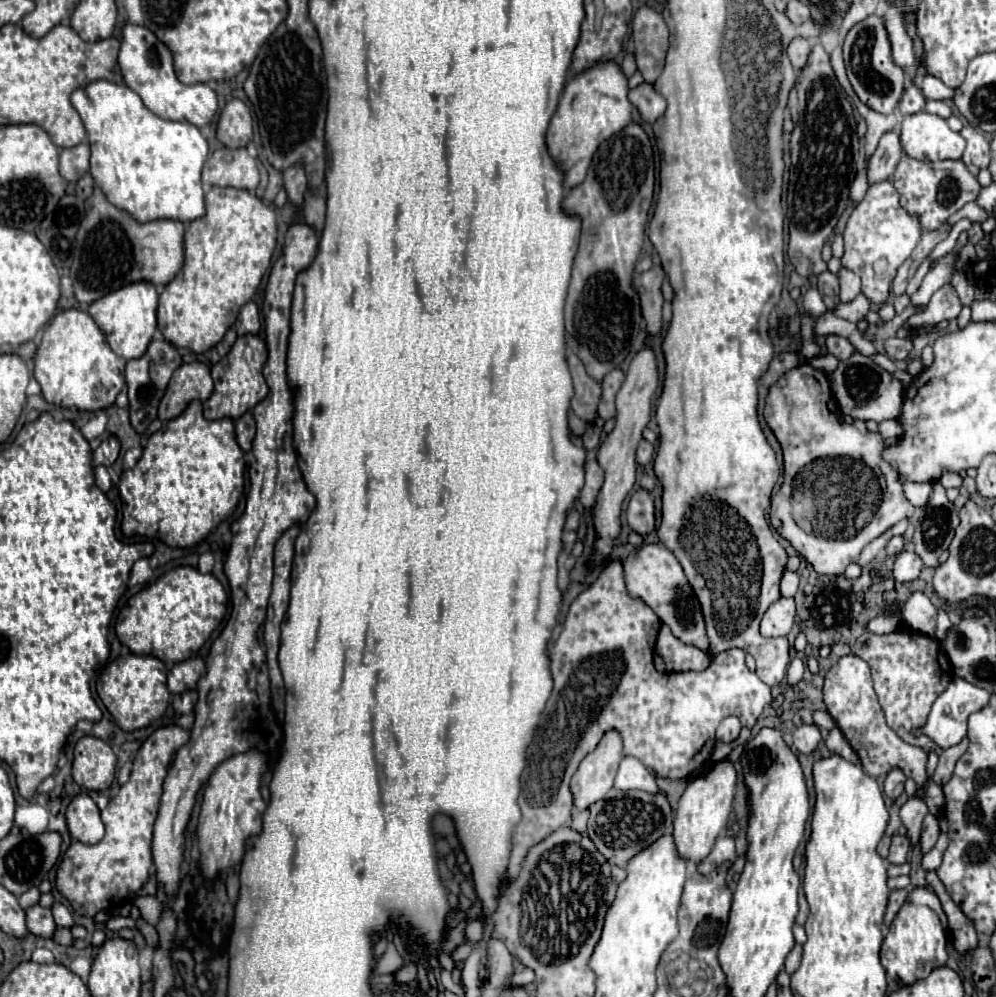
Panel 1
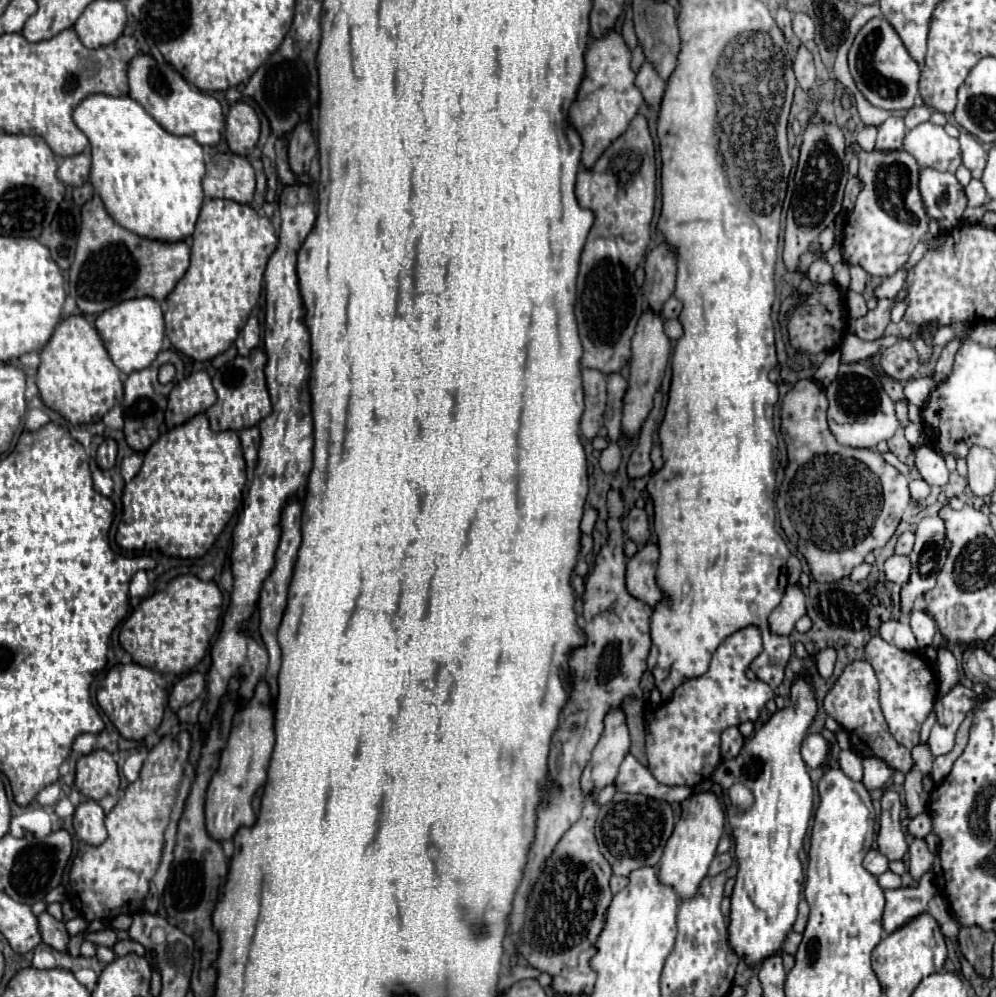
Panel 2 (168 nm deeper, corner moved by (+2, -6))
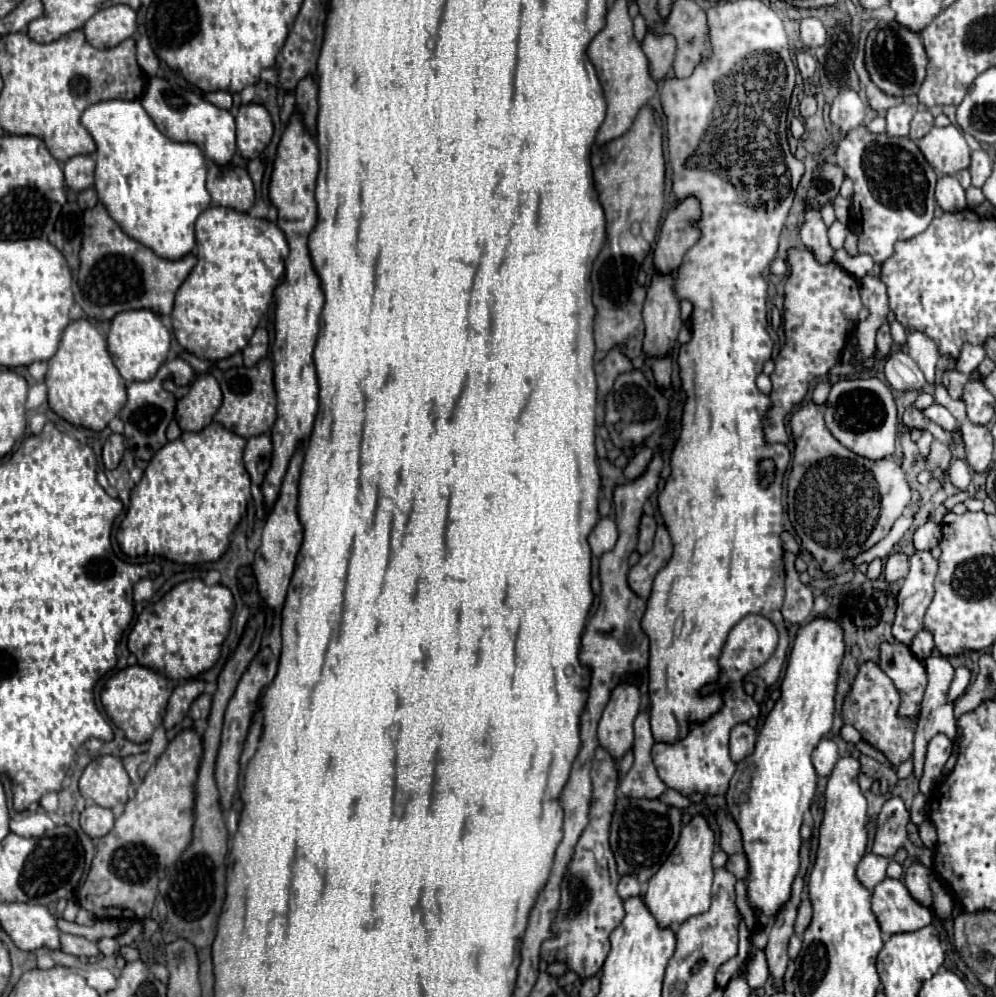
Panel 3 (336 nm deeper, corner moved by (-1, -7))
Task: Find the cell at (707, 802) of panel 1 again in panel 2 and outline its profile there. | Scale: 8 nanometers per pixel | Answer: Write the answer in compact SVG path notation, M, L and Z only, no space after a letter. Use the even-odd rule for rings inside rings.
M700 793L686 799L682 803L682 817L666 843L664 855L658 865L660 883L670 885L680 899L692 899L692 895L696 895L696 891L700 889L702 879L708 875L708 867L714 859L716 845L722 837L722 829L724 829L724 813L720 809L716 795Z

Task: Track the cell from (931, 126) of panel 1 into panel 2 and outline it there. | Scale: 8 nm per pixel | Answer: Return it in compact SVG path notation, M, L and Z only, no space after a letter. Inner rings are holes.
M928 121L908 131L904 139L904 149L920 163L920 167L954 173L962 165L958 139L950 137L944 127L932 125Z

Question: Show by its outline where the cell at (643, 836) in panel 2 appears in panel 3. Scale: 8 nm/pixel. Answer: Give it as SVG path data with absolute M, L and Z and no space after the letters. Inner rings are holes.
M619 796L615 802L611 830L609 830L609 844L617 862L619 874L635 876L641 884L645 884L667 860L673 846L677 844L681 832L681 810L667 806L661 800L649 798L627 798Z

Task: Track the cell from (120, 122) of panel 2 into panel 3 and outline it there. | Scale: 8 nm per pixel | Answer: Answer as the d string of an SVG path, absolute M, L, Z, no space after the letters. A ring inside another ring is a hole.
M139 100L91 104L81 124L97 144L95 190L109 216L123 232L147 244L157 256L179 260L195 246L195 220L209 206L205 154L193 142L169 140L149 118Z

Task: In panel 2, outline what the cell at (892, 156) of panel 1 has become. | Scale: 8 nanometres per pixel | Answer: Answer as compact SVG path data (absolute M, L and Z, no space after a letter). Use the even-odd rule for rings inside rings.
M888 117L880 127L878 127L878 137L876 137L876 149L882 151L892 151L902 147L906 135L906 125L902 117Z

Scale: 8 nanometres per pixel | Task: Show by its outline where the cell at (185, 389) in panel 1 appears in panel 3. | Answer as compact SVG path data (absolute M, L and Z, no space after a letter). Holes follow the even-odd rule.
M201 374L187 396L177 400L175 420L181 430L199 432L205 428L221 404L221 388L211 374Z

